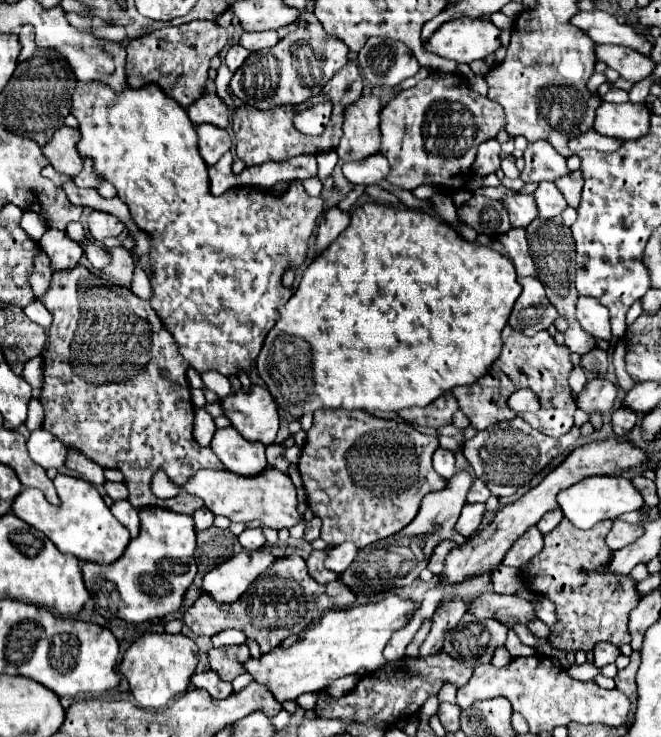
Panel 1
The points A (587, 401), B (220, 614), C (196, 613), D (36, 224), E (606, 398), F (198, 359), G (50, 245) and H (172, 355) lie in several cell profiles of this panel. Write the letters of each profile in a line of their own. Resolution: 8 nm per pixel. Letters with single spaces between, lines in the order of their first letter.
A E
B C
D
F
G
H

